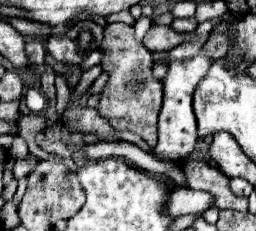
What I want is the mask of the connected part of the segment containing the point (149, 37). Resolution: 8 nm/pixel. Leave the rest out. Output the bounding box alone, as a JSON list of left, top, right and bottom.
[144,26,196,52]

